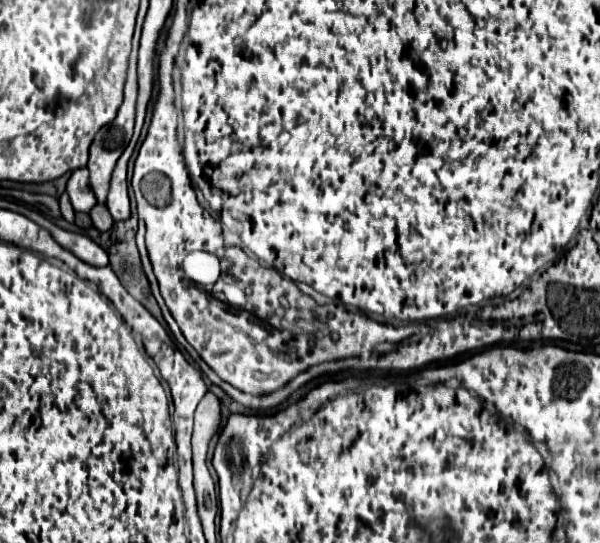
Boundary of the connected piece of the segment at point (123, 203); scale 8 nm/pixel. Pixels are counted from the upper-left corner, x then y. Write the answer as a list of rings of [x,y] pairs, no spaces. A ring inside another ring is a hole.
[[[119,159],[113,171],[111,189],[107,195],[107,207],[115,221],[129,219],[129,195],[127,195],[127,165],[129,159]]]

